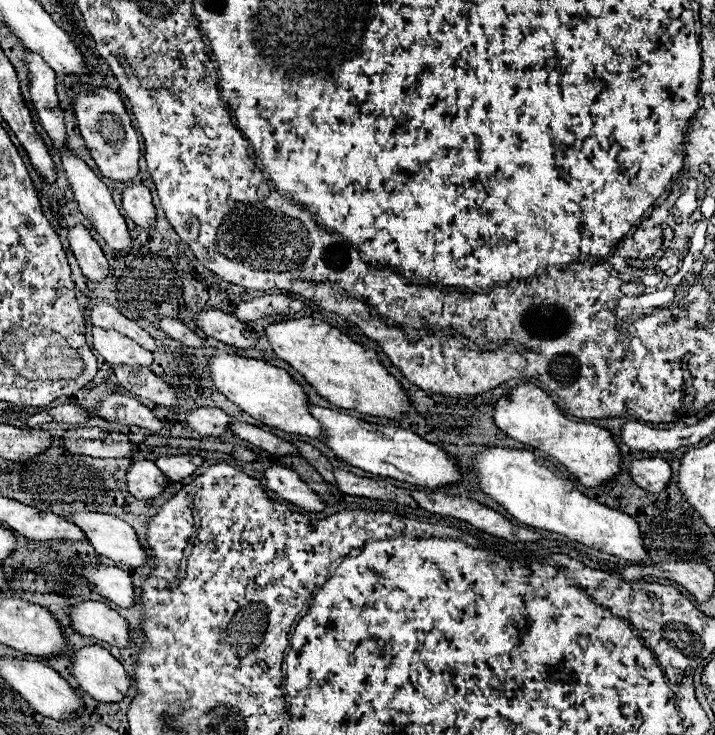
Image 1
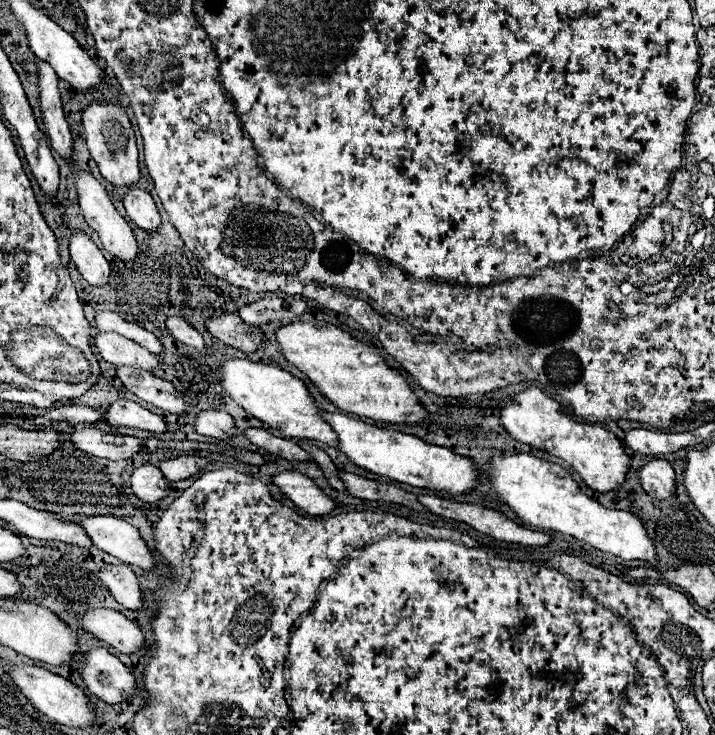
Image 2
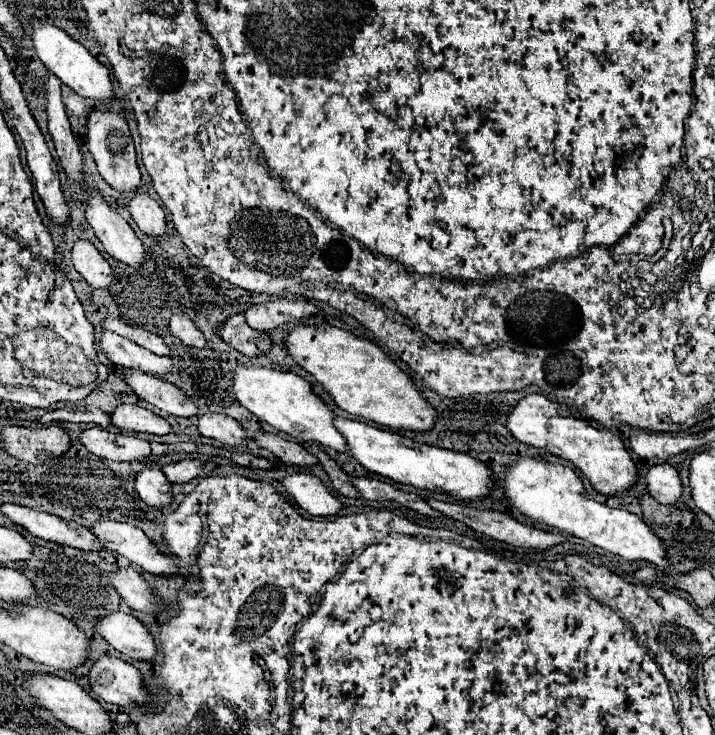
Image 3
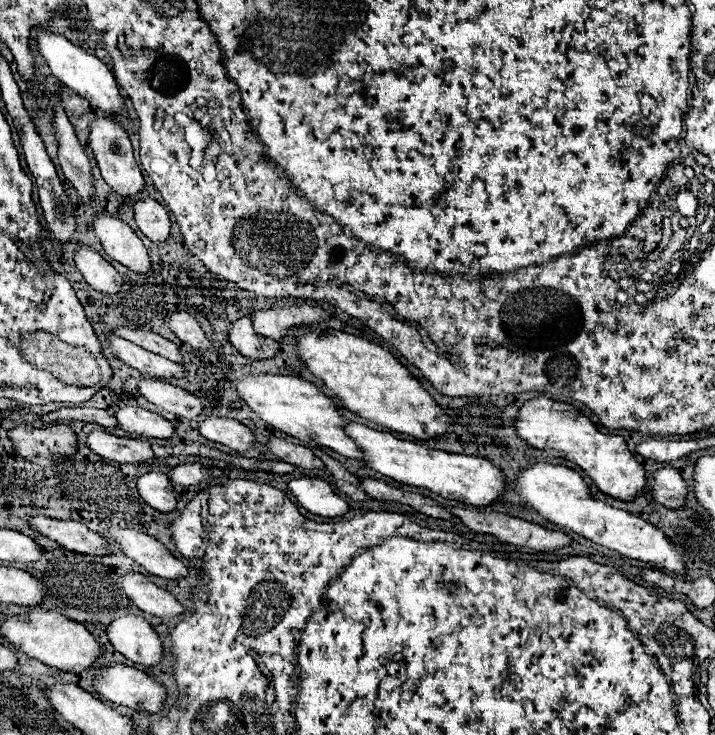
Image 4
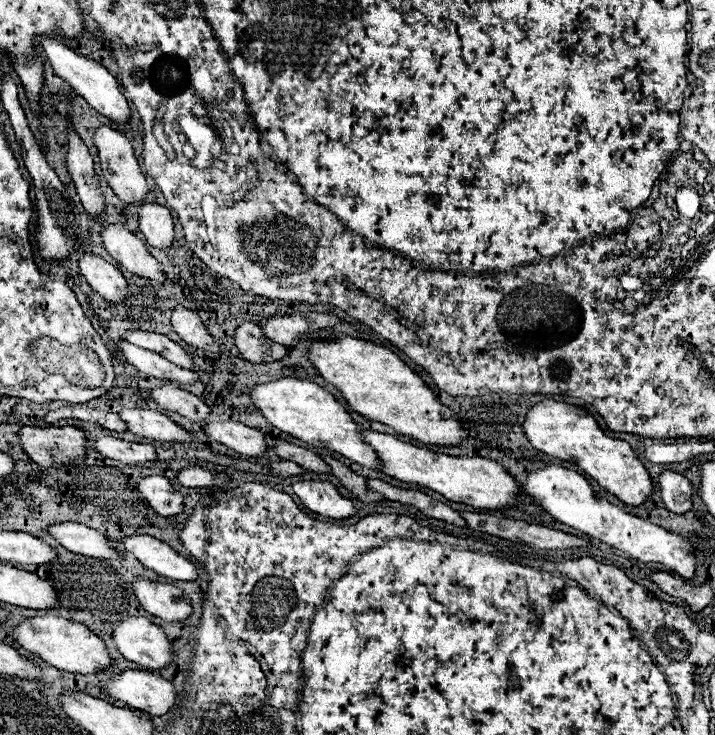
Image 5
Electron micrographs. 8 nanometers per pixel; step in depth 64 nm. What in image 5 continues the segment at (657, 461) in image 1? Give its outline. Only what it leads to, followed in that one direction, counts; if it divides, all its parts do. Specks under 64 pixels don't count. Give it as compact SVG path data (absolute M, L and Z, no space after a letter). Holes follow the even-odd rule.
M664 470L658 476L658 484L660 484L660 498L668 510L674 510L676 514L684 514L686 510L690 510L690 504L692 504L690 480L686 480L678 472Z

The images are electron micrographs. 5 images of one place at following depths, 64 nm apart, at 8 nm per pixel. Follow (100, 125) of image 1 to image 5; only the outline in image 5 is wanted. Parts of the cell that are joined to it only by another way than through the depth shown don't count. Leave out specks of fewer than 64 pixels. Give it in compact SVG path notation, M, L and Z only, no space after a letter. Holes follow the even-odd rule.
M100 126L94 132L94 146L98 148L98 160L104 178L116 196L130 204L144 200L148 184L134 156L130 140L110 126Z

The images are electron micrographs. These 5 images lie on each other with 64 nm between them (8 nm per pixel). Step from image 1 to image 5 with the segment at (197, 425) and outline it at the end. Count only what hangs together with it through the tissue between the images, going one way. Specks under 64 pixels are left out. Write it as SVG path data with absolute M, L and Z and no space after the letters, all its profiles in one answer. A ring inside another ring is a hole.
M208 422L202 426L202 432L210 440L216 440L244 456L260 456L266 450L264 434L240 422Z

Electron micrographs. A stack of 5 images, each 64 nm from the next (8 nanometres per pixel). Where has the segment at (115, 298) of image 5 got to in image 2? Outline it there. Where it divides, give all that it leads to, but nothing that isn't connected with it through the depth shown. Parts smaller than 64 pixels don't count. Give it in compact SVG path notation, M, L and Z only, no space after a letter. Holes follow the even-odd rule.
M74 232L70 238L70 256L78 272L92 284L104 286L110 276L108 260L102 256L100 248L84 232Z

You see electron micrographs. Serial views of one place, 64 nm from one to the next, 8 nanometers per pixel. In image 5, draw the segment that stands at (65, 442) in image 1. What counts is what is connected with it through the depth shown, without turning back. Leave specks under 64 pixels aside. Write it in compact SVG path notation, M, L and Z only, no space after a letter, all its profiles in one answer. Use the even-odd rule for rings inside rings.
M104 434L92 438L92 446L104 458L112 458L112 460L118 460L128 466L138 466L138 464L150 462L150 460L156 460L156 452L154 452L152 444L146 444L146 446L138 446L138 444L142 444L142 442L126 442L126 440L104 436Z

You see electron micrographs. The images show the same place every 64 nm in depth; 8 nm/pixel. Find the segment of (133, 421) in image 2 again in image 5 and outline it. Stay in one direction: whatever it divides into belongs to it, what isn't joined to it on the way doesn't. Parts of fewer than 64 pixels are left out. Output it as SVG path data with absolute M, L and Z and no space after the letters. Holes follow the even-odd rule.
M124 408L120 418L126 422L128 432L140 438L158 440L158 442L186 442L190 434L182 430L176 422L168 416L158 414L154 410L140 410L140 408Z

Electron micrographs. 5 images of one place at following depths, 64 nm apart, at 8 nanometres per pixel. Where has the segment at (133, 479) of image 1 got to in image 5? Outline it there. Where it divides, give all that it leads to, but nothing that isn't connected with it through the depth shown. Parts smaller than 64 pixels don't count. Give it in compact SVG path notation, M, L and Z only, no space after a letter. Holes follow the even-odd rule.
M152 474L142 478L138 484L138 490L160 516L176 516L184 508L182 494L174 490L170 480L162 474Z

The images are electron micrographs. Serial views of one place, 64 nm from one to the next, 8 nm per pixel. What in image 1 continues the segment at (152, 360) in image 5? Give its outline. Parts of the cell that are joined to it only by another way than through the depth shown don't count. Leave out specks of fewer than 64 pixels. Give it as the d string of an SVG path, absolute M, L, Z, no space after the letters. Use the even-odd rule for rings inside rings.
M92 326L92 346L108 364L126 364L126 366L150 366L152 352L144 350L134 340L114 332Z

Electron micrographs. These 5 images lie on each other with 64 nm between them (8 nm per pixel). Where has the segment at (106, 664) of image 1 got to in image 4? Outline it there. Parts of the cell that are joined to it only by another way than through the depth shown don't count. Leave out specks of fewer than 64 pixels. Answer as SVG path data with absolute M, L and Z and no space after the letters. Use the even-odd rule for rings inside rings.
M120 662L100 666L94 674L94 688L104 700L144 712L160 712L166 700L166 688L146 672Z

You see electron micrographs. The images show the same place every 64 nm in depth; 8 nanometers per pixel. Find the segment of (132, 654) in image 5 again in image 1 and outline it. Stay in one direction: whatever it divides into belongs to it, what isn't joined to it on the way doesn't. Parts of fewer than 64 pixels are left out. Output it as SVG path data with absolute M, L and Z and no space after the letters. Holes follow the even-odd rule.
M84 600L70 608L70 626L82 636L94 636L112 646L126 646L130 642L130 630L120 614L108 608L104 602Z

